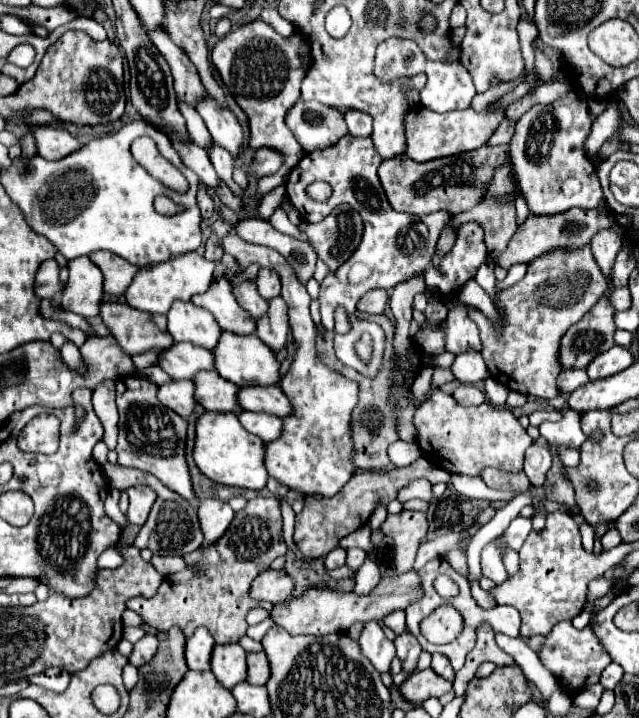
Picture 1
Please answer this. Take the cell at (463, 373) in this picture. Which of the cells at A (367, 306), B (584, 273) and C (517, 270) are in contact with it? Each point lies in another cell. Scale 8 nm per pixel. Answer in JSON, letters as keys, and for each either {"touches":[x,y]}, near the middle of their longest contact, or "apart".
{"A":"apart","B":{"touches":[485,364]},"C":"apart"}

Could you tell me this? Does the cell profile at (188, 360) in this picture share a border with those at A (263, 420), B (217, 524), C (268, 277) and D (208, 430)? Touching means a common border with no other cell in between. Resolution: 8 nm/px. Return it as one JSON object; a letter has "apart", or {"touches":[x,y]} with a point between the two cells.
{"A":"apart","B":"apart","C":"apart","D":"apart"}

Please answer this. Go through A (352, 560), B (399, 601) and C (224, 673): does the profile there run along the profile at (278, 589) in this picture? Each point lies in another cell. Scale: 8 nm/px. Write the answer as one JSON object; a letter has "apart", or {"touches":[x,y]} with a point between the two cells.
{"A":"apart","B":{"touches":[279,602]},"C":"apart"}

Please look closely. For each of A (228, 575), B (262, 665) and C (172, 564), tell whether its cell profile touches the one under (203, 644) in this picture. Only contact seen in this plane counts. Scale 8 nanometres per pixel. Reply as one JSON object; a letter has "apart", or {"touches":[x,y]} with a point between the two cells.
{"A":{"touches":[209,633]},"B":"apart","C":"apart"}

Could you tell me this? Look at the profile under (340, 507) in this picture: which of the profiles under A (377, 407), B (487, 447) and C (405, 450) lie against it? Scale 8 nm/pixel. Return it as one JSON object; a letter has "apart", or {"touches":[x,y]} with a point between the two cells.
{"A":{"touches":[375,471]},"B":{"touches":[436,464]},"C":{"touches":[406,465]}}

